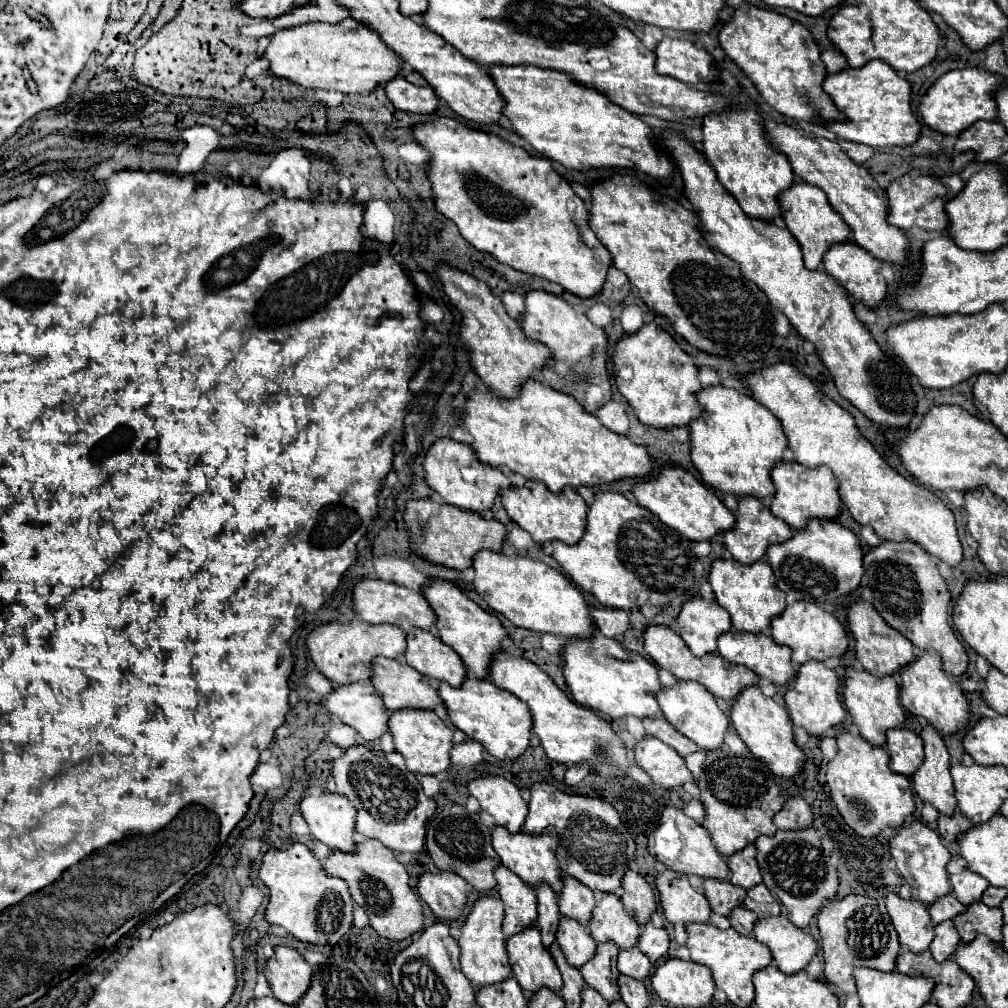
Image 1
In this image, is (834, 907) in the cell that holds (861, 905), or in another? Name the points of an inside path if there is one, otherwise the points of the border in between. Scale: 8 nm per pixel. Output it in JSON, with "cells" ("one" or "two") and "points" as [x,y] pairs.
{"cells":"one","points":[[848,907]]}

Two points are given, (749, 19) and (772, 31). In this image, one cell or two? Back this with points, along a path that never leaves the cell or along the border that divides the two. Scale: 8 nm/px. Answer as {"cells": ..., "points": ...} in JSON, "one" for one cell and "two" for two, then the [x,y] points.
{"cells":"one","points":[[755,30],[771,36]]}

